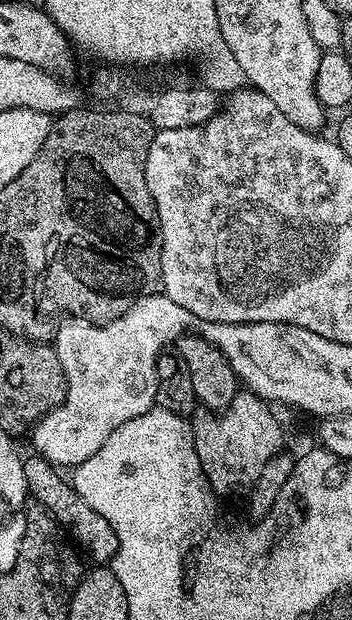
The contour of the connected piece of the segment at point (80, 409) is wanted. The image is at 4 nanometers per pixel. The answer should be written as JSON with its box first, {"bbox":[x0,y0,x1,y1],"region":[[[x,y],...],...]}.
{"bbox":[33,293,195,469],"region":[[[165,293],[145,295],[111,323],[92,323],[85,317],[70,317],[59,323],[52,346],[66,374],[66,396],[59,407],[34,424],[33,450],[59,469],[73,469],[88,461],[124,421],[132,421],[155,406],[158,356],[195,323],[194,315],[180,309]]]}

